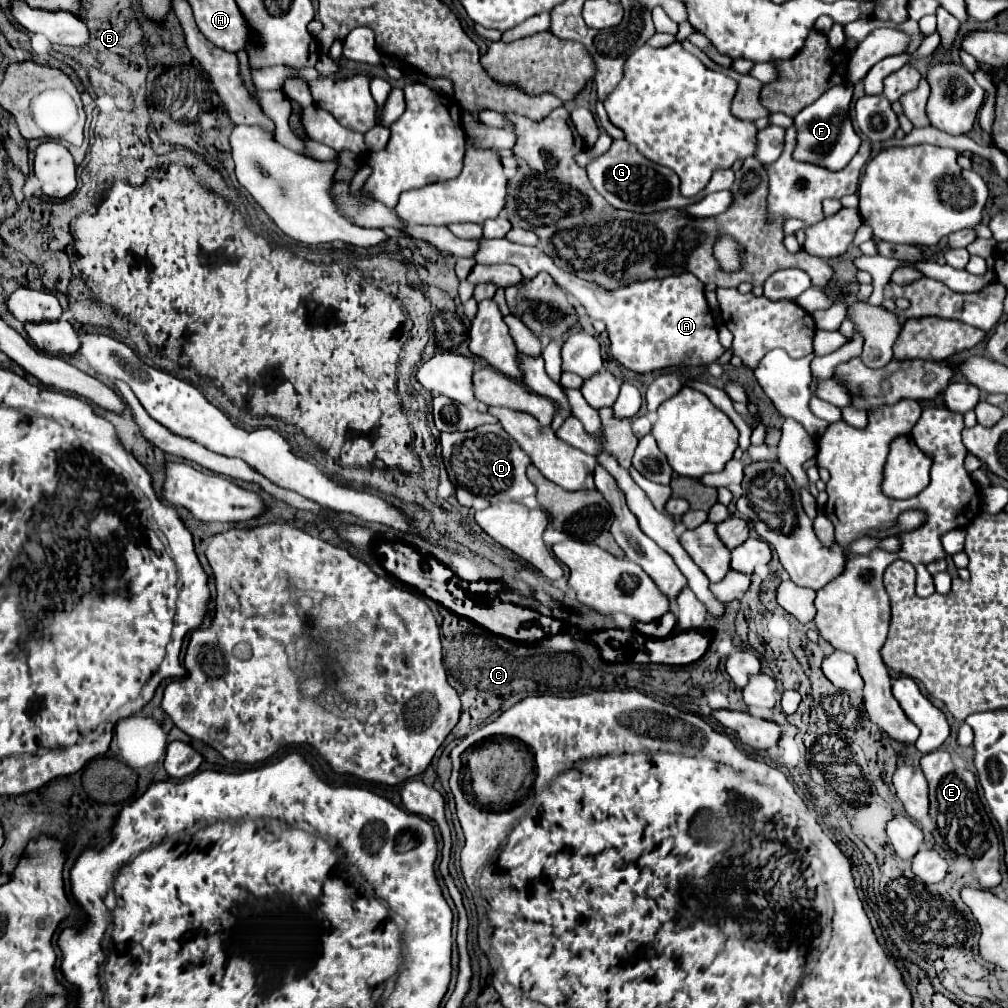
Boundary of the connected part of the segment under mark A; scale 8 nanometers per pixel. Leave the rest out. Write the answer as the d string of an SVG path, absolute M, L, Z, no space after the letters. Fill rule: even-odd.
M479 239L477 243L479 249L473 255L477 263L509 263L519 267L525 279L535 277L539 271L547 271L559 287L569 291L585 307L591 319L599 319L607 325L611 355L631 371L647 373L703 367L715 363L725 353L703 295L703 283L691 273L653 281L635 281L617 291L607 291L559 269L539 247L517 245L507 239Z

